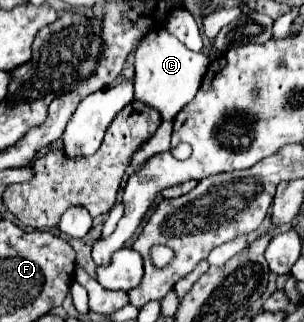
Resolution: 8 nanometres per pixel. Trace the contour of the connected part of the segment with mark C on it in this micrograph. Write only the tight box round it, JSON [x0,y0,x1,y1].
[134,28,210,120]

